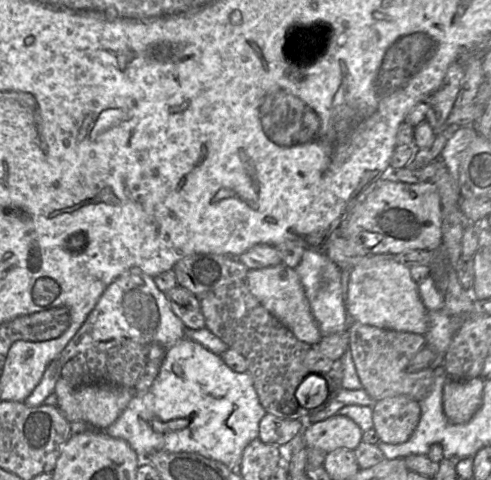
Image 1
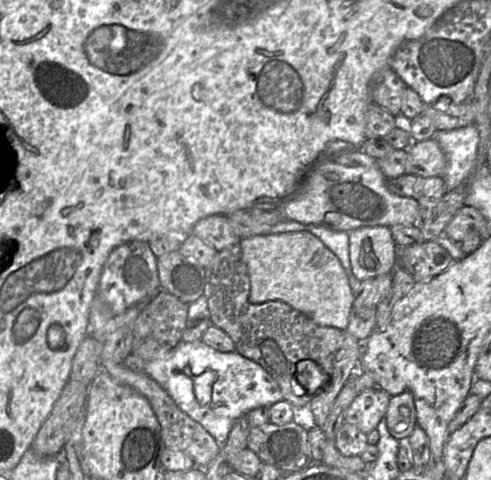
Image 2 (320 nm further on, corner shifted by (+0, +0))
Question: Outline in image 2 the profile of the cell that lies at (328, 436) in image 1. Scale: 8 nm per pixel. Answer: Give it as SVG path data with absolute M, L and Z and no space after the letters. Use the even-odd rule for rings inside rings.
M380 387L359 393L348 407L344 421L365 434L376 429L385 416L391 396Z

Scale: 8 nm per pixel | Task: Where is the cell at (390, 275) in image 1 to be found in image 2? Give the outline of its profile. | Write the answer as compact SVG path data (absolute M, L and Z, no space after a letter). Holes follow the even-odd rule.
M388 226L353 229L349 250L352 273L359 281L393 273L397 265L397 245Z

